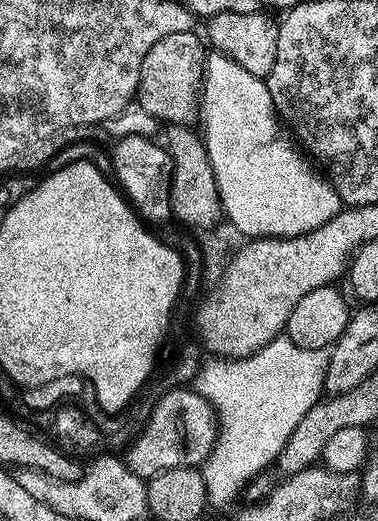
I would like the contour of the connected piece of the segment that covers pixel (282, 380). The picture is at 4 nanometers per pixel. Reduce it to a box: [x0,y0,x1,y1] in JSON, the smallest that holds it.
[192,338,330,505]

